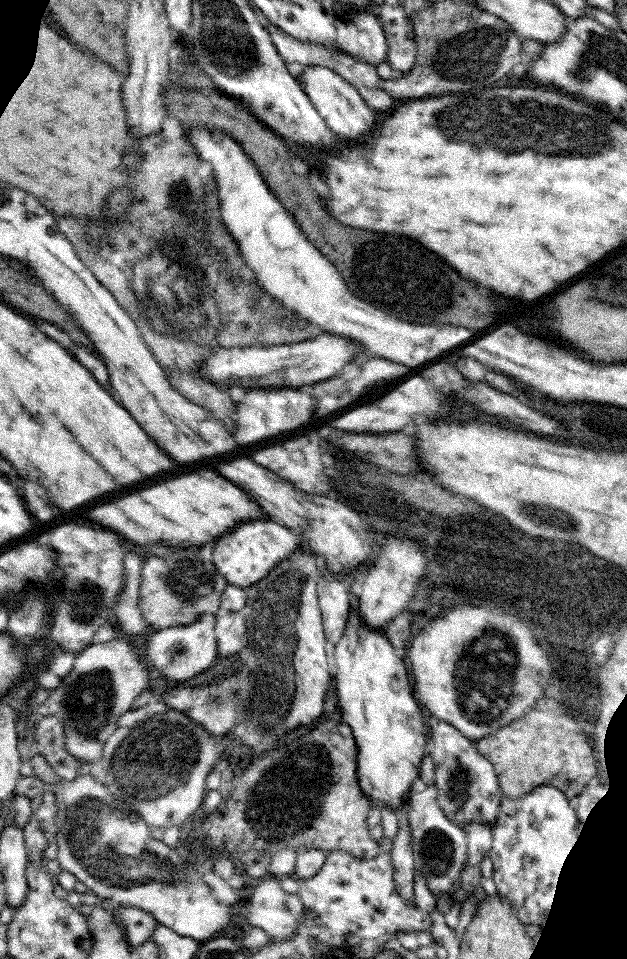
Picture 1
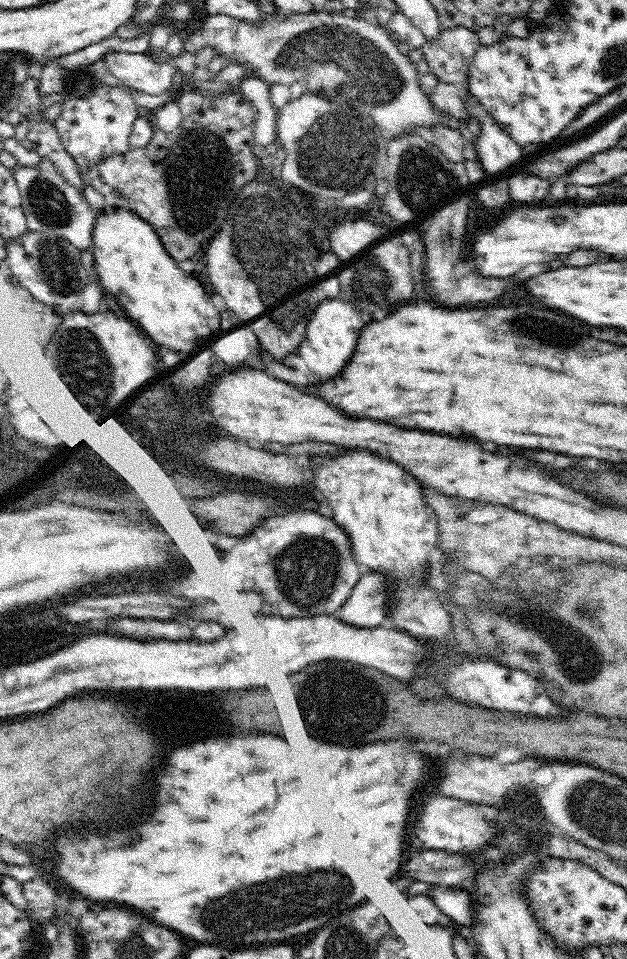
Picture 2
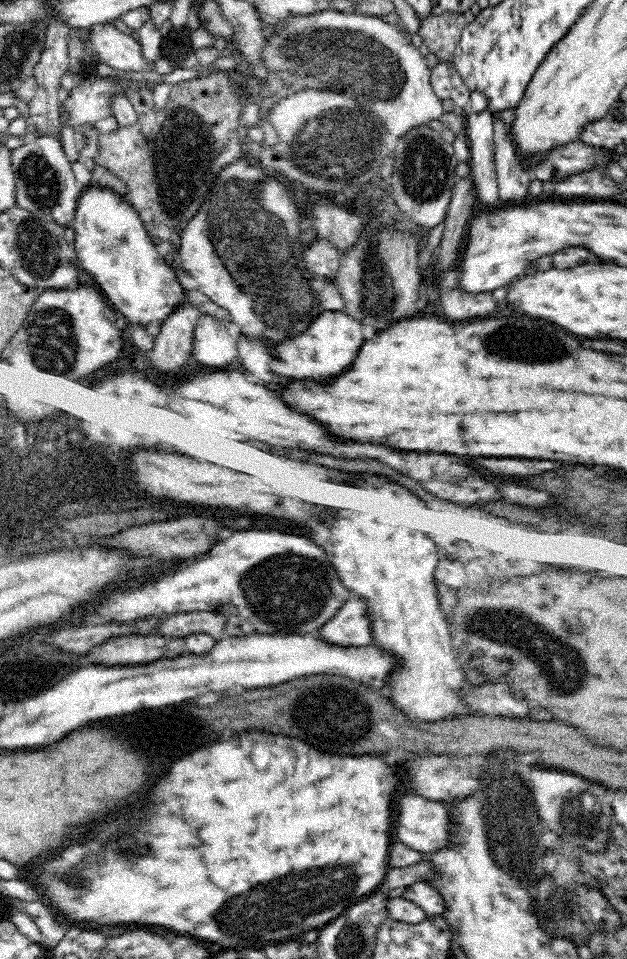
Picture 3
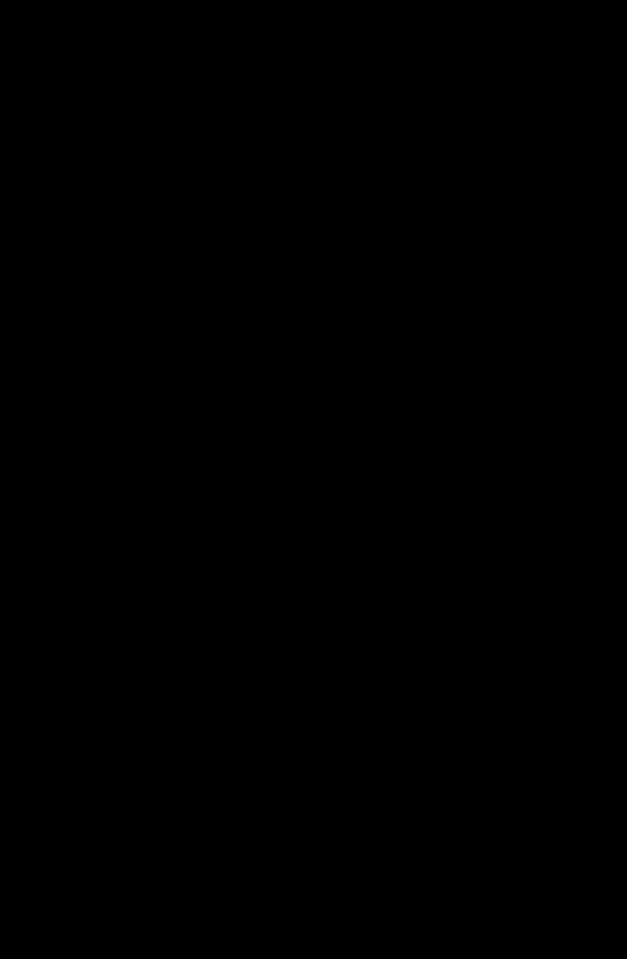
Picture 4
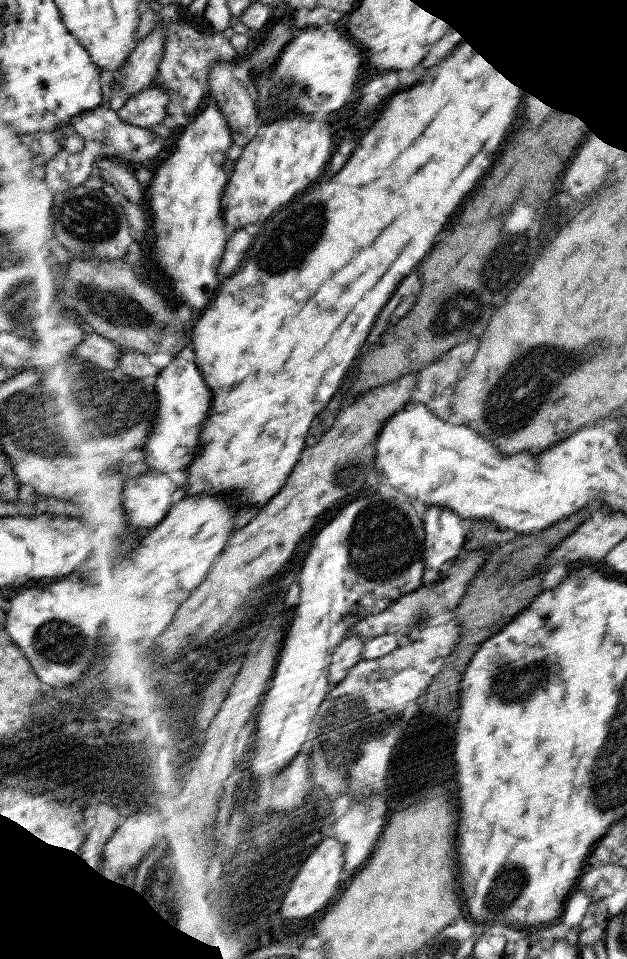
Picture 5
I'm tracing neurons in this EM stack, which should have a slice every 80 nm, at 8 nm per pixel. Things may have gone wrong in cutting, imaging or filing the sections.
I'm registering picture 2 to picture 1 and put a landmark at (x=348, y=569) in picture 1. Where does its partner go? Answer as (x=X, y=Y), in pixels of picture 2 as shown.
(x=237, y=386)

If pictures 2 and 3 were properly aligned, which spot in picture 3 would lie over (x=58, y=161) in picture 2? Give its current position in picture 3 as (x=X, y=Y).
(x=55, y=146)

